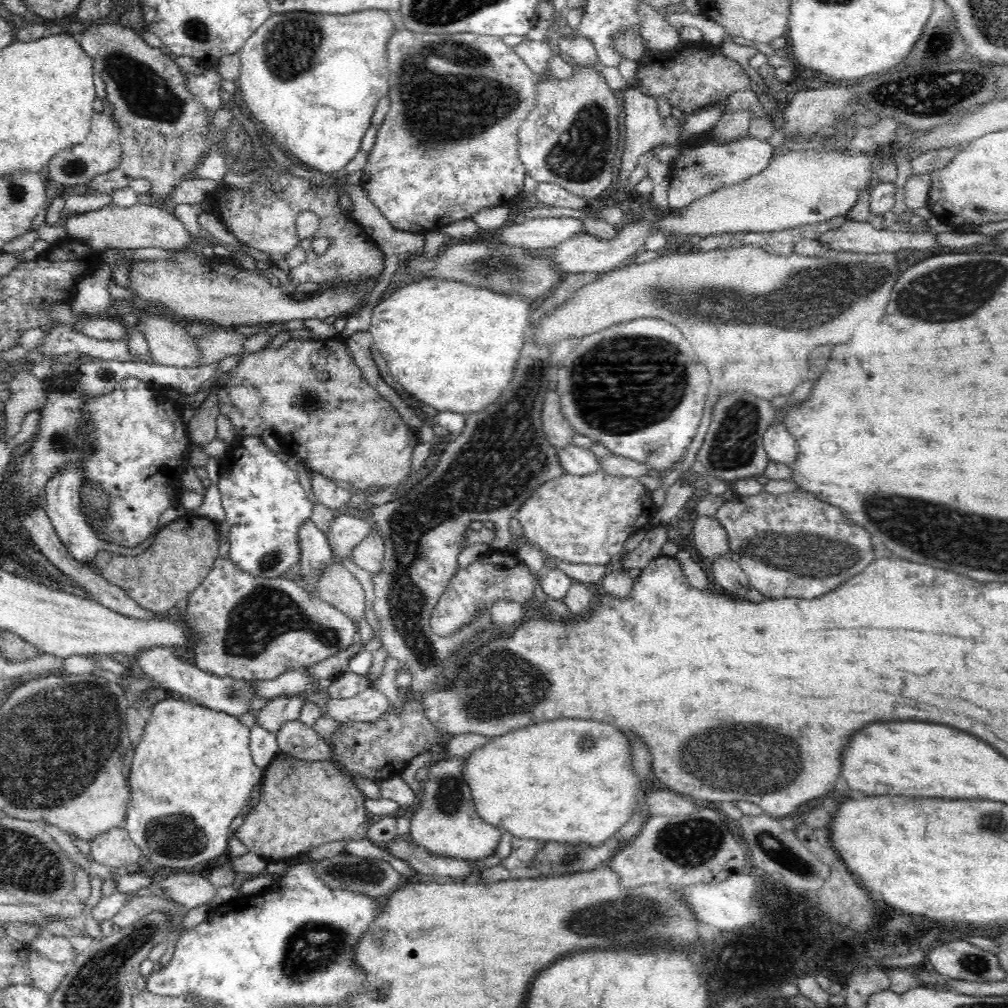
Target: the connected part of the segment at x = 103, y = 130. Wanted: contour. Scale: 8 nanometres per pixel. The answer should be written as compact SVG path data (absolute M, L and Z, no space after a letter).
M94 111L91 120L91 129L82 144L70 147L62 152L58 152L48 168L46 168L47 178L53 184L63 184L64 186L76 186L76 184L86 184L92 181L99 174L106 174L114 170L121 161L122 156L121 141L119 140L119 129L114 124L112 117L104 111Z

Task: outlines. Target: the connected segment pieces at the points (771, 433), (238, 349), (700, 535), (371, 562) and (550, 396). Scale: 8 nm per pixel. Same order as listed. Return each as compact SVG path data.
M778 420L768 427L763 436L763 447L769 460L792 466L798 460L798 441L788 431L786 424Z
M224 328L214 332L212 336L200 340L194 339L194 343L201 351L201 361L194 367L219 362L227 356L240 356L244 350L244 341L248 337L250 336L237 333L232 328Z
M698 516L692 522L692 534L697 552L711 563L720 556L730 558L726 530L713 516Z
M374 525L372 532L362 539L351 552L355 564L364 568L370 576L376 576L382 570L385 542L377 527Z
M549 391L544 398L544 406L542 406L542 426L544 433L548 437L548 441L557 448L564 450L566 446L572 444L572 438L577 432L574 427L566 421L566 417L562 415L562 405L560 405L560 397L556 391Z

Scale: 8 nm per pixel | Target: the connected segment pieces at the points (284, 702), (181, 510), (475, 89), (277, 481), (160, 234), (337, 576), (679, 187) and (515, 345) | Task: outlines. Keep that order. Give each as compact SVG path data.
M295 695L270 699L264 708L255 713L256 725L268 730L272 735L277 735L284 724L299 719L306 698L306 695Z
M68 463L67 467L60 469L48 482L46 485L46 496L44 499L44 507L46 509L47 515L52 521L52 525L56 529L60 541L66 545L66 548L72 553L74 559L82 563L84 566L88 566L86 561L95 561L96 555L102 549L108 552L113 552L118 555L124 555L125 557L136 556L142 554L150 545L154 542L155 536L164 528L172 524L173 522L179 520L180 518L187 515L187 510L183 506L171 506L160 516L158 520L158 526L142 544L138 546L128 548L125 546L117 545L113 542L106 542L98 538L98 534L94 532L94 529L85 522L85 515L82 509L79 507L81 503L80 492L82 482L82 467L76 465L76 463Z
M408 29L394 30L394 34L390 36L390 40L387 46L388 66L390 71L390 100L392 100L392 106L390 106L390 112L384 120L384 124L379 126L377 130L377 137L373 145L373 149L367 156L367 164L361 170L363 175L361 176L361 185L363 189L368 193L370 200L374 203L374 206L378 207L378 210L382 212L382 215L390 222L390 225L398 231L412 232L425 235L426 233L432 233L435 231L441 231L443 227L448 226L454 222L463 221L466 219L473 219L473 216L484 210L484 208L492 208L494 206L510 206L514 202L514 198L520 193L524 192L524 178L526 178L526 167L522 164L522 161L518 158L518 130L522 126L522 122L528 118L530 110L534 108L534 102L536 102L536 80L537 74L528 67L528 63L524 62L518 54L514 52L514 47L510 47L504 43L501 37L495 37L494 35L479 35L474 33L456 33L456 34L432 34L430 32L412 32Z
M259 436L238 437L226 456L220 459L218 488L226 522L230 525L229 557L252 576L290 576L299 563L300 526L310 520L314 505L308 499L298 476Z
M136 203L131 207L109 205L95 212L70 214L66 220L68 238L81 239L99 253L106 249L160 248L171 252L192 248L189 232L176 216L156 205Z
M333 559L328 562L316 582L316 596L357 623L366 618L364 588L343 563L334 564Z
M698 135L694 140L680 142L679 155L668 164L667 178L669 178L668 202L670 210L680 210L690 202L722 190L726 186L734 186L744 182L746 178L762 172L772 158L773 146L750 135L740 140L720 142Z
M420 279L405 284L404 287L398 288L388 298L382 299L373 308L371 316L371 325L369 331L378 348L382 354L382 358L388 365L388 372L390 376L404 388L410 395L421 402L433 406L438 412L457 412L458 414L472 414L478 410L484 410L490 403L496 402L502 392L510 386L510 380L514 376L516 370L516 362L520 358L520 354L525 344L525 337L528 332L529 316L532 304L528 304L527 300L518 298L510 294L498 294L493 290L484 288L468 286L462 282L448 281L447 279Z

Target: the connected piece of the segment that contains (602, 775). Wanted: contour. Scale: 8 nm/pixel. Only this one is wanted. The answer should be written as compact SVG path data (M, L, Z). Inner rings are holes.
M560 718L540 722L493 737L473 751L463 769L478 815L490 826L510 832L518 838L548 842L583 842L598 846L619 830L638 812L645 815L640 777L632 771L632 748L616 726L606 722L588 722Z

